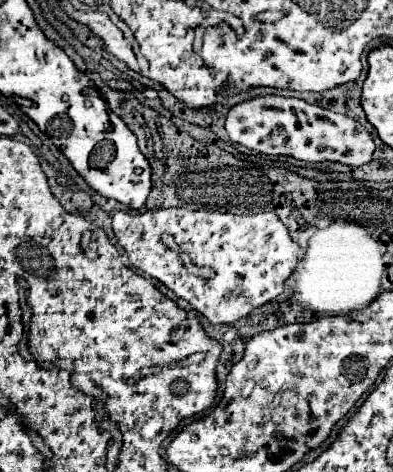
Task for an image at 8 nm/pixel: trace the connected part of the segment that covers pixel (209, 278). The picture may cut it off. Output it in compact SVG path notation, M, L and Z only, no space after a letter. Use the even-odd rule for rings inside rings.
M187 208L145 210L143 214L119 210L115 212L111 226L117 242L129 254L131 266L163 282L179 298L187 300L193 310L201 312L211 324L233 324L241 318L247 318L255 308L275 300L283 292L285 280L293 274L299 254L303 254L303 250L291 240L285 224L273 212L235 216ZM163 236L171 236L177 248L169 248L163 242Z

